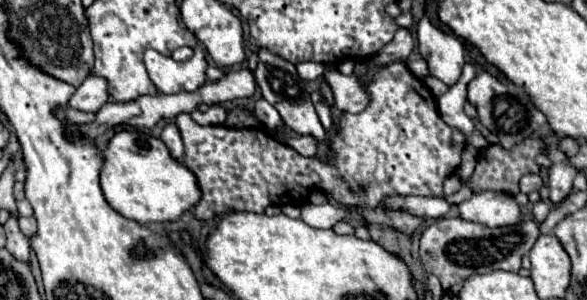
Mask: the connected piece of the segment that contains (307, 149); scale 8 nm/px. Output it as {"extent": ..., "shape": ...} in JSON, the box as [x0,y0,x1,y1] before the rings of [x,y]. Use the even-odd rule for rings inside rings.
{"extent":[277,132,317,155],"shape":[[[277,132],[277,138],[282,143],[293,147],[299,155],[315,155],[315,151],[317,151],[317,141],[313,137],[309,137],[309,135],[288,138],[281,132]]]}

